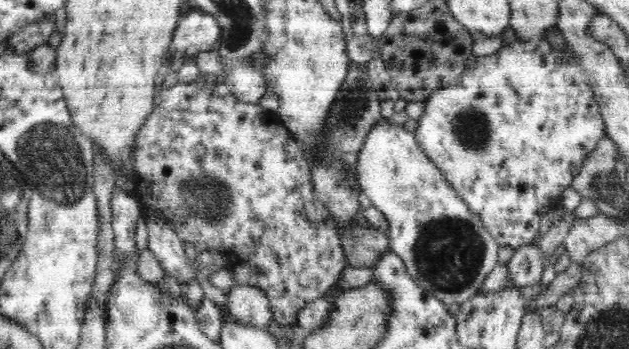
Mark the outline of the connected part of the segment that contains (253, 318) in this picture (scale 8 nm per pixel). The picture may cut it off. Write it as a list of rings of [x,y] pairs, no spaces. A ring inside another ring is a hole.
[[[237,284],[228,292],[226,312],[236,322],[255,328],[265,329],[272,319],[267,294],[246,284]]]

